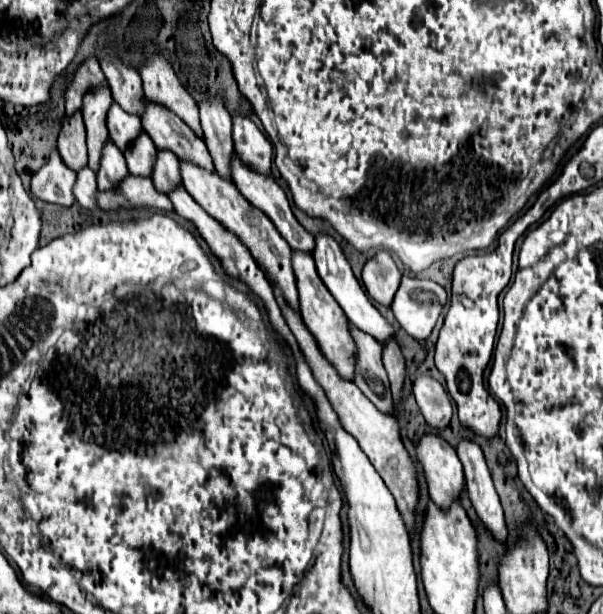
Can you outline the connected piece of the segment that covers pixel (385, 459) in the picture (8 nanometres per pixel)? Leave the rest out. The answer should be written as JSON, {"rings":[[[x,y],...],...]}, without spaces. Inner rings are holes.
{"rings":[[[274,283],[272,285],[272,291],[274,291],[274,297],[282,309],[282,315],[290,327],[290,331],[294,333],[296,341],[298,341],[298,347],[300,347],[300,353],[304,355],[308,367],[312,369],[312,375],[316,379],[316,383],[324,389],[326,397],[330,399],[334,411],[338,413],[338,419],[342,423],[342,427],[354,435],[354,439],[358,441],[360,449],[368,455],[370,463],[376,467],[376,471],[380,473],[380,477],[384,479],[384,483],[388,485],[390,493],[394,493],[394,499],[396,499],[396,505],[406,521],[406,527],[408,531],[412,533],[412,523],[414,523],[414,507],[416,507],[416,499],[418,499],[418,487],[416,487],[416,463],[410,459],[410,455],[406,453],[404,445],[402,445],[402,439],[400,439],[400,431],[398,431],[398,423],[392,415],[386,415],[382,411],[378,411],[372,401],[352,383],[352,381],[346,381],[344,377],[338,375],[338,371],[334,369],[334,365],[324,357],[324,353],[320,351],[314,335],[310,333],[310,329],[306,327],[302,315],[298,311],[294,311],[282,291],[278,289],[278,285]]]}

